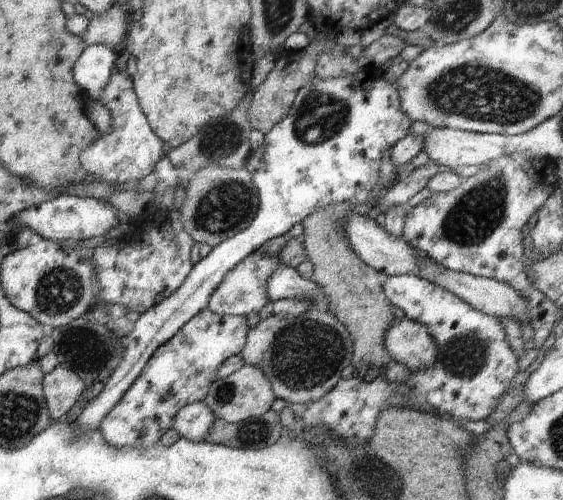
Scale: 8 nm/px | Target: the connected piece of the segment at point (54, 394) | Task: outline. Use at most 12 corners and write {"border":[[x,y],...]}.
{"border":[[59,364],[43,378],[45,403],[60,420],[84,382]]}

